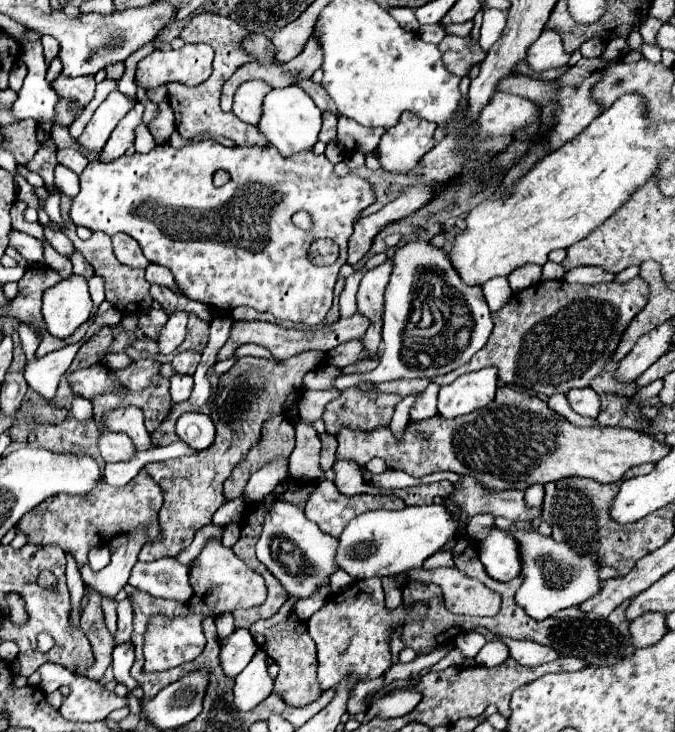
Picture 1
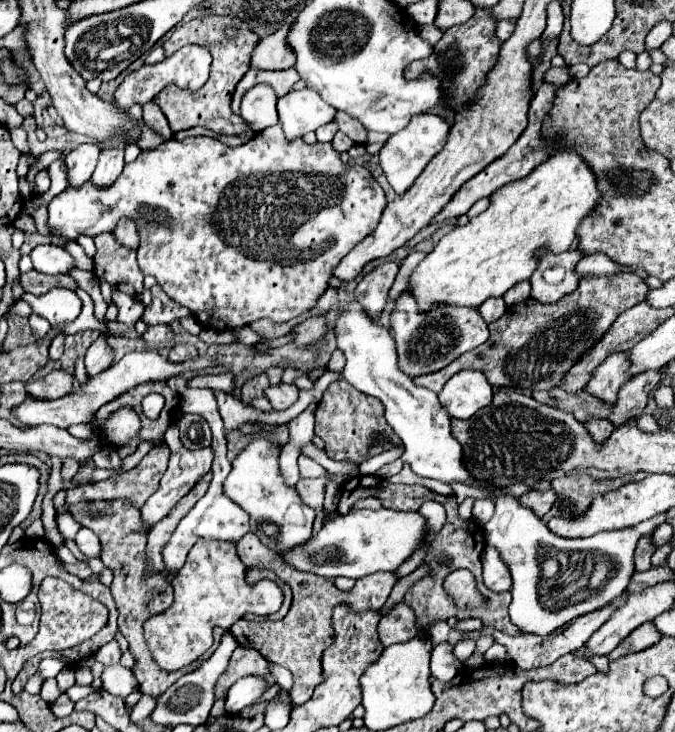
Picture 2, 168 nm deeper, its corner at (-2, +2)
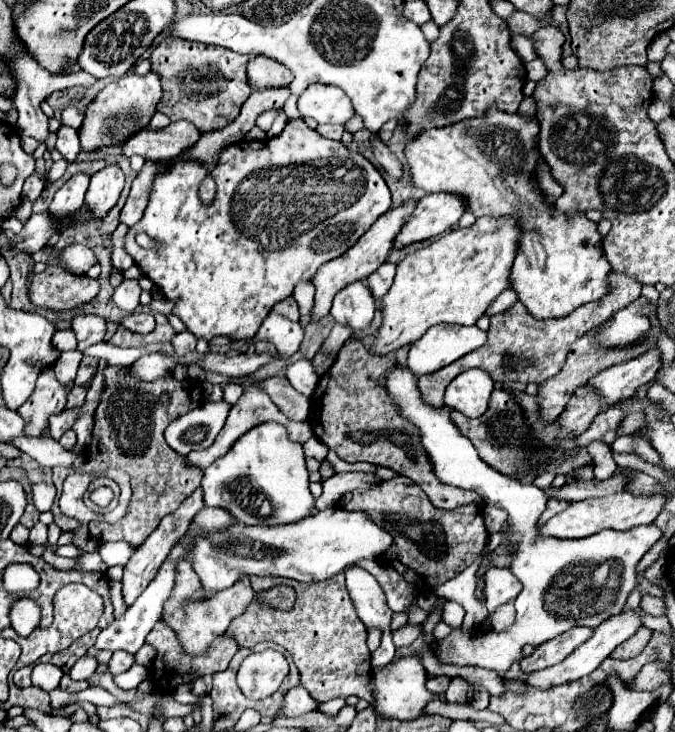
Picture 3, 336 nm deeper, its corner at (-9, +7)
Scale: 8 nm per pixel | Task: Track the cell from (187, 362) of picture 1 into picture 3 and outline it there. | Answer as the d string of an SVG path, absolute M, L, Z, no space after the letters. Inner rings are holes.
M181 331L181 333L177 333L173 339L171 339L171 343L173 343L173 347L175 347L175 351L179 353L179 355L185 355L185 353L189 353L189 351L193 351L195 349L195 337L189 333L189 331Z

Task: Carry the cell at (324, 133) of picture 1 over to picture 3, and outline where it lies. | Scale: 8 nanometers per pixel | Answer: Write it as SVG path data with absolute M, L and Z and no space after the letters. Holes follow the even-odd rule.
M317 125L315 131L317 131L321 137L339 141L339 139L341 139L341 133L343 133L343 125Z

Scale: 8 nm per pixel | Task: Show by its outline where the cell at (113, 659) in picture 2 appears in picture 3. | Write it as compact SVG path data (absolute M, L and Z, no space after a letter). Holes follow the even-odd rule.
M115 651L111 661L109 661L109 673L111 675L117 675L117 673L123 673L127 671L131 665L133 665L133 655L131 653L125 653L125 651Z

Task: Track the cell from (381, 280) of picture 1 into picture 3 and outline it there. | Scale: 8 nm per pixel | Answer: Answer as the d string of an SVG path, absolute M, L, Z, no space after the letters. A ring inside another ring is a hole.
M385 261L377 271L373 271L367 277L367 285L375 299L381 299L389 291L389 287L393 285L393 277L395 277L395 263L391 261Z

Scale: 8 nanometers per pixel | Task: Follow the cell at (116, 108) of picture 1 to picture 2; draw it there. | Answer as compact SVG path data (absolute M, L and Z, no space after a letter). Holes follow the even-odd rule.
M90 142L90 144L80 144L76 146L72 152L66 154L66 164L68 164L68 180L70 186L80 186L82 182L86 182L98 162L100 156L100 146L98 142Z

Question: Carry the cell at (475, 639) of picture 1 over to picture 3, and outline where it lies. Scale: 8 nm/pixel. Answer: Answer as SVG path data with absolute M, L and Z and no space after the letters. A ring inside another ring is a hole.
M505 603L501 607L497 607L493 613L491 613L491 625L493 629L501 631L501 629L507 629L509 625L513 625L515 621L515 607L513 603Z

